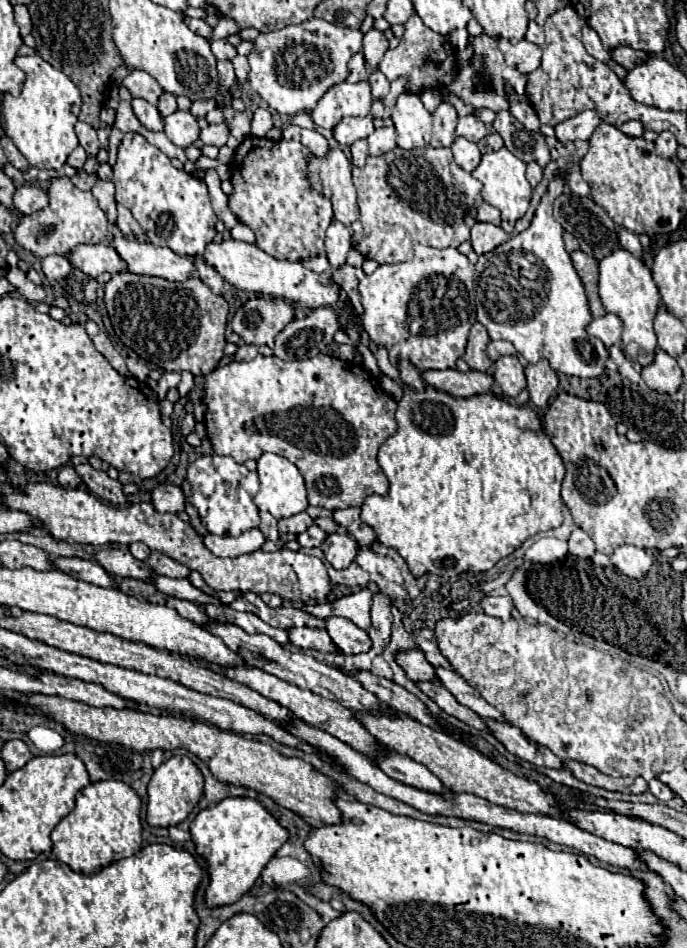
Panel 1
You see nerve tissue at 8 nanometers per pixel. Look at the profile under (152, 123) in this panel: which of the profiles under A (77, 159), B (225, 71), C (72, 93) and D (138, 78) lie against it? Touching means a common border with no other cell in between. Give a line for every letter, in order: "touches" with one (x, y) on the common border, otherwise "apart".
A: apart
B: apart
C: apart
D: touches (145, 100)

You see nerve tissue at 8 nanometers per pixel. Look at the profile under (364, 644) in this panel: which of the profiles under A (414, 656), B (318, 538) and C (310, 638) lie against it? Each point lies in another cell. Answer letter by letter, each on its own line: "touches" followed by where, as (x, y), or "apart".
A: apart
B: apart
C: touches (332, 640)

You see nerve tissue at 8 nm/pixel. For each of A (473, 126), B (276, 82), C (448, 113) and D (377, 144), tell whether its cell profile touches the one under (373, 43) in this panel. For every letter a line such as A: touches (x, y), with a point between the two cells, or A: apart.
A: apart
B: touches (362, 42)
C: apart
D: apart

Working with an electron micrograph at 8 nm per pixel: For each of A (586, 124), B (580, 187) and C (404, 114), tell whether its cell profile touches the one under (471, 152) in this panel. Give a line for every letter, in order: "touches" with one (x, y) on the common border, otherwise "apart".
A: apart
B: apart
C: apart

